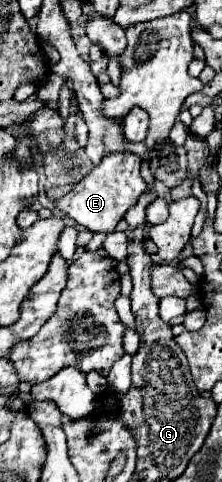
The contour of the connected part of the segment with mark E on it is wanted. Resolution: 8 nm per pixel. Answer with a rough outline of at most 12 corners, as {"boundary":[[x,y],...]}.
{"boundary":[[131,152],[103,158],[57,208],[113,232],[147,184]]}

